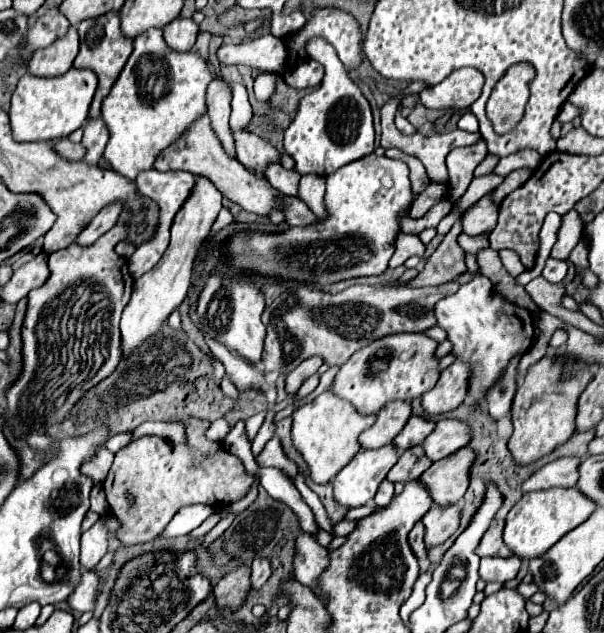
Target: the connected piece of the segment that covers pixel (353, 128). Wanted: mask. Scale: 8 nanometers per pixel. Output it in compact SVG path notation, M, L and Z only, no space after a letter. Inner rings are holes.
M313 39L313 43L307 45L307 53L325 67L325 77L317 87L301 97L295 119L285 131L283 147L285 153L293 157L295 171L299 175L313 173L327 177L353 159L361 159L373 151L373 113L369 101L349 79L343 63L329 43L323 43L323 39Z

